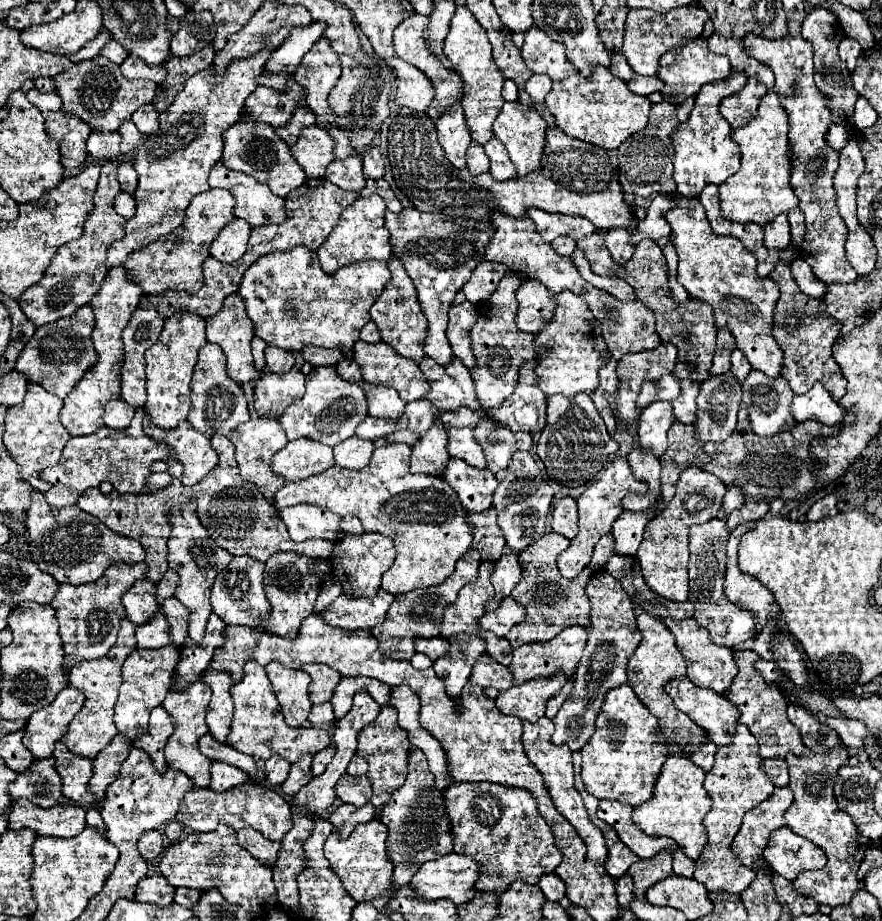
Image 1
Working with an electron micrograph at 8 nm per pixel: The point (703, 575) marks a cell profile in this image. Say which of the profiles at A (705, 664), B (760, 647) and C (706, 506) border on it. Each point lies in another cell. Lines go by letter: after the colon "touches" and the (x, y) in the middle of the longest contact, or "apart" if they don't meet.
A: touches (709, 634)
B: touches (746, 640)
C: touches (688, 540)

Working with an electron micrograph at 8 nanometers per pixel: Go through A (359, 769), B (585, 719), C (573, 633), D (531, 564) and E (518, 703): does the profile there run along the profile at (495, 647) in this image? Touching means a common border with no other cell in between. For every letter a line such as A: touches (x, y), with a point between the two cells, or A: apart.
A: apart
B: apart
C: touches (512, 657)
D: touches (509, 641)
E: apart

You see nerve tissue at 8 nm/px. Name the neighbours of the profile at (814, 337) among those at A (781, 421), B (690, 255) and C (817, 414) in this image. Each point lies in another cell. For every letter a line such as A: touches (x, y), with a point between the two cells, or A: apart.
A: touches (788, 384)
B: touches (773, 323)
C: touches (823, 387)

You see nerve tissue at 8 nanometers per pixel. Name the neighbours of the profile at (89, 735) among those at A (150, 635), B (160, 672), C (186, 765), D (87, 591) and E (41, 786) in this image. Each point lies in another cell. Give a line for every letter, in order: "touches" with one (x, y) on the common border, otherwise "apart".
A: touches (135, 637)
B: touches (118, 691)
C: apart
D: touches (106, 653)
E: apart

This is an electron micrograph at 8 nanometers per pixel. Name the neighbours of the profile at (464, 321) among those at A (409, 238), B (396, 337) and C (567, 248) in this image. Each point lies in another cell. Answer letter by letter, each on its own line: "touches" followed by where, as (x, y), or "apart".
A: touches (446, 329)
B: apart
C: apart

